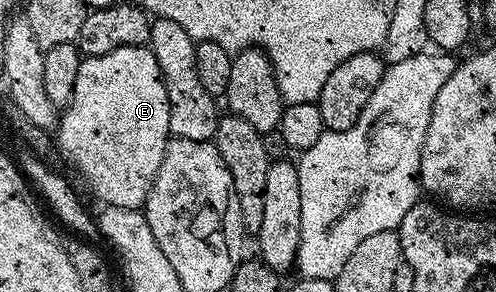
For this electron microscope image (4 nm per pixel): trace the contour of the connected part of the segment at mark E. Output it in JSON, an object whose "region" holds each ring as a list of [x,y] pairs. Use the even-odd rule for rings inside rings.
{"region":[[[131,45],[118,47],[118,51],[110,51],[106,55],[84,57],[78,67],[78,79],[74,79],[74,99],[70,99],[70,103],[61,112],[60,124],[56,126],[54,136],[56,136],[56,145],[60,148],[61,155],[81,173],[85,183],[88,184],[89,191],[101,201],[101,206],[140,209],[149,193],[152,192],[152,184],[158,175],[158,167],[162,165],[162,155],[166,153],[170,140],[170,99],[166,95],[158,59],[154,59],[151,48],[148,45]]]}

